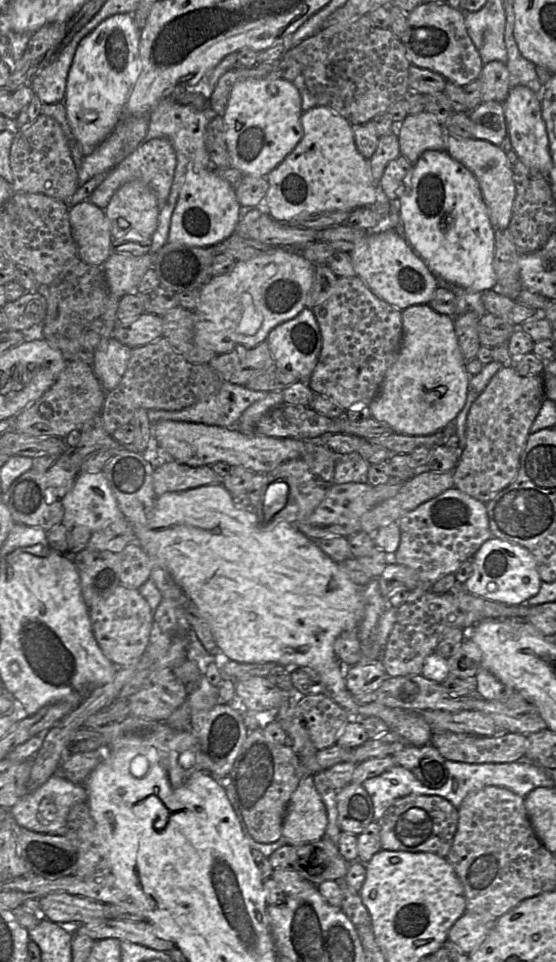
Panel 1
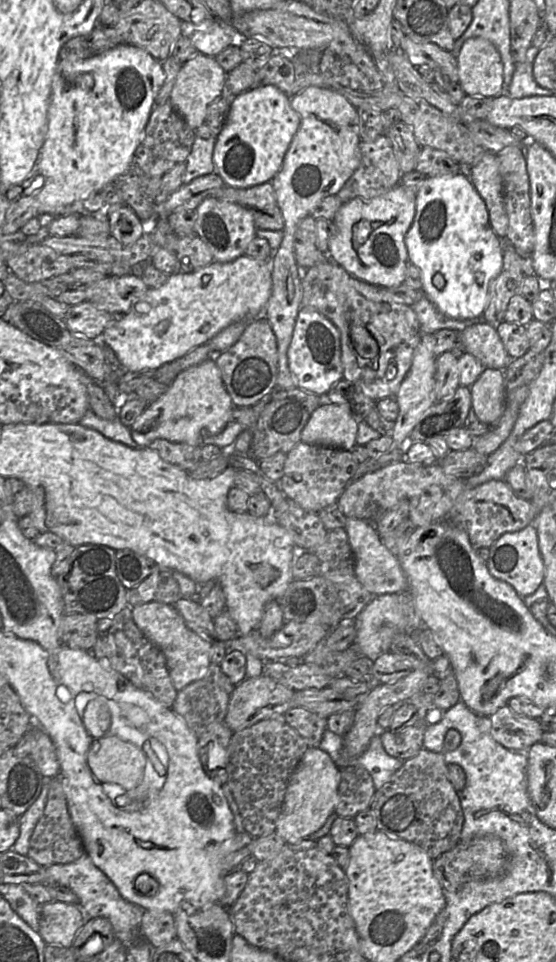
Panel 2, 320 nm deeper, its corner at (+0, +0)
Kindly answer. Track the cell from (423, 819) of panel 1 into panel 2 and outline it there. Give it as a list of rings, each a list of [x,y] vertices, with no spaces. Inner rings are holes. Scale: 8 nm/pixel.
[[[422,748],[418,754],[404,761],[402,767],[379,790],[376,790],[371,808],[377,820],[377,829],[392,838],[415,843],[433,859],[460,842],[464,825],[459,792],[448,777],[448,764],[442,754]]]

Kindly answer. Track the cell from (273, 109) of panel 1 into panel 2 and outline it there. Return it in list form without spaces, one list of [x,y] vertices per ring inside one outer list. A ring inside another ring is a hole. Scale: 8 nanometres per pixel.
[[[274,85],[250,88],[229,102],[226,120],[216,138],[215,172],[226,185],[246,188],[271,181],[280,170],[289,145],[300,126],[290,97]]]

